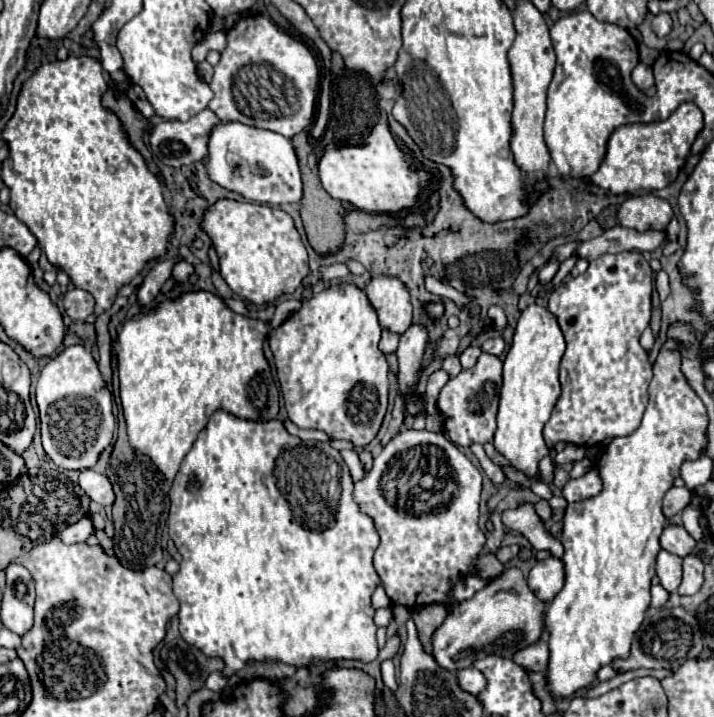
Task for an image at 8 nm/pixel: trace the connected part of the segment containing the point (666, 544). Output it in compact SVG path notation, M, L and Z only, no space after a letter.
M668 525L662 531L660 545L662 545L662 549L666 549L678 557L686 557L696 547L696 541L692 539L692 535L682 525Z

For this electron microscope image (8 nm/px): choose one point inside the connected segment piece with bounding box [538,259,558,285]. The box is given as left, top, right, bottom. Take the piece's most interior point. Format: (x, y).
(547, 273)

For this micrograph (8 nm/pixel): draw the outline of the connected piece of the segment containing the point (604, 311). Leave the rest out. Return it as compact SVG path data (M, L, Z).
M622 251L616 255L602 255L594 259L586 273L562 283L548 297L546 309L556 317L564 339L566 351L560 363L562 393L556 401L550 421L544 427L544 439L552 449L558 441L592 447L604 439L630 435L638 429L642 413L648 405L648 383L652 379L652 365L638 339L650 323L652 313L652 269L640 251Z

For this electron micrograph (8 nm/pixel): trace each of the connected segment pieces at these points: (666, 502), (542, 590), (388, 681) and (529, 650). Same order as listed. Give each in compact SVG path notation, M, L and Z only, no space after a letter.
M672 487L662 499L662 513L666 519L672 519L676 513L684 511L690 503L690 489L688 487Z
M548 557L536 563L528 575L530 591L544 603L550 603L560 587L564 587L564 565L556 557Z
M390 659L382 663L382 681L384 681L384 685L390 689L390 693L396 691L398 683L396 683L396 677L394 677L394 663L392 663Z
M538 639L536 643L520 649L514 655L514 661L522 667L526 667L528 671L546 671L548 667L548 643L546 639Z

